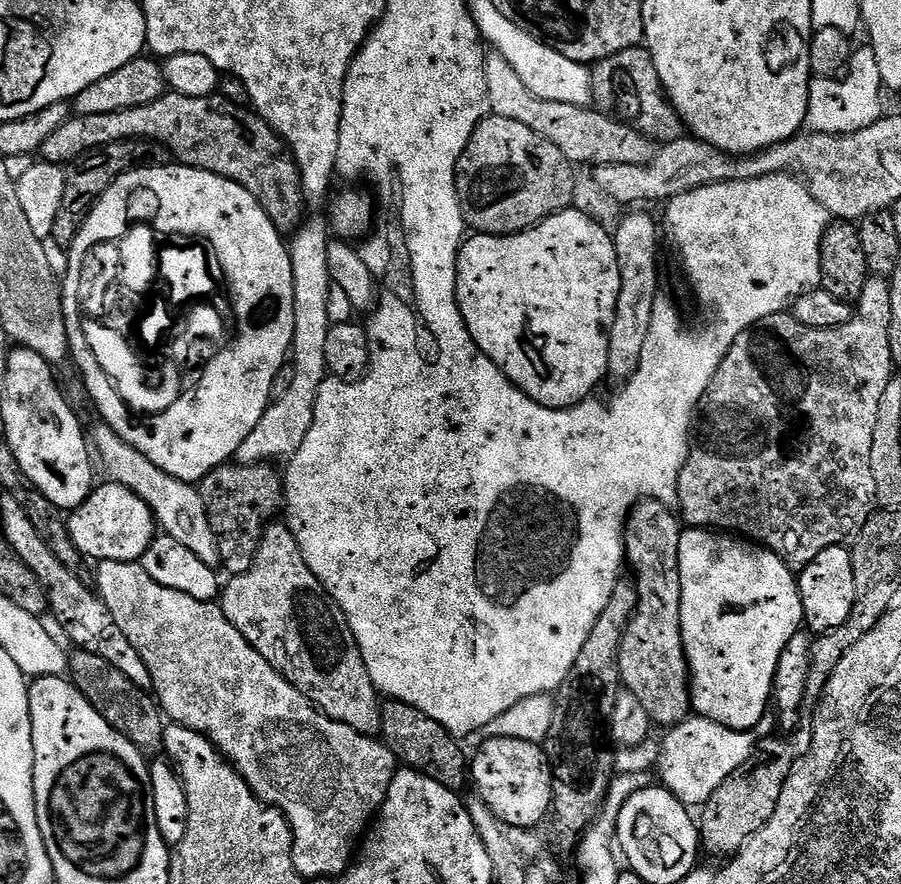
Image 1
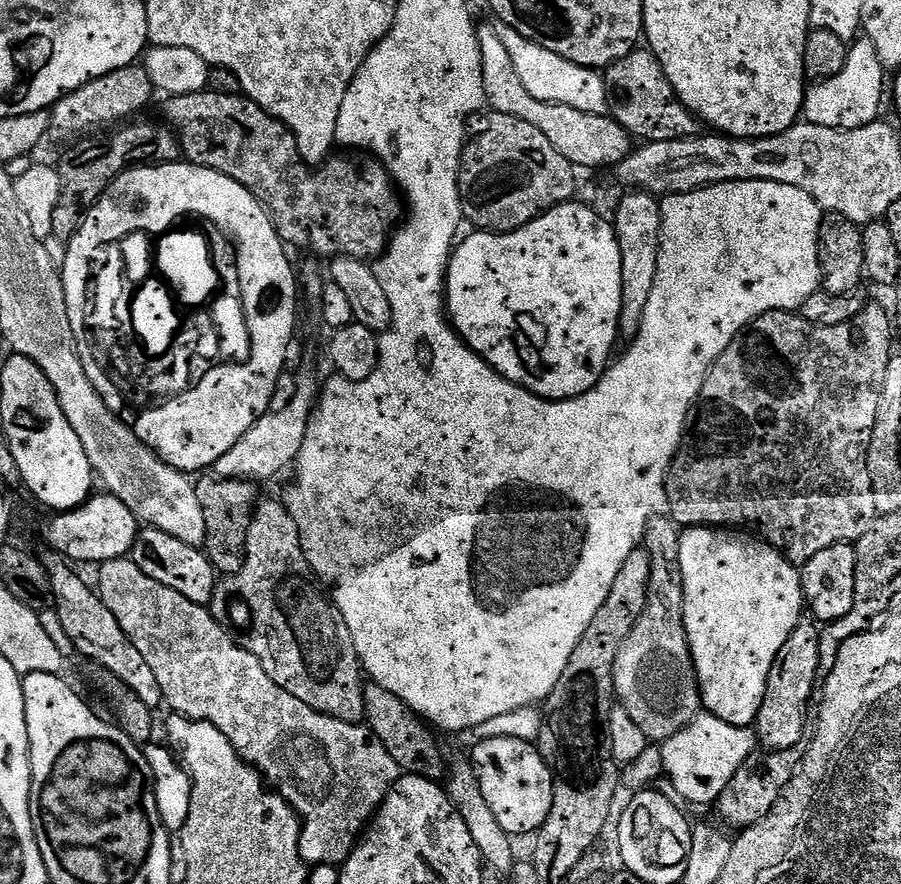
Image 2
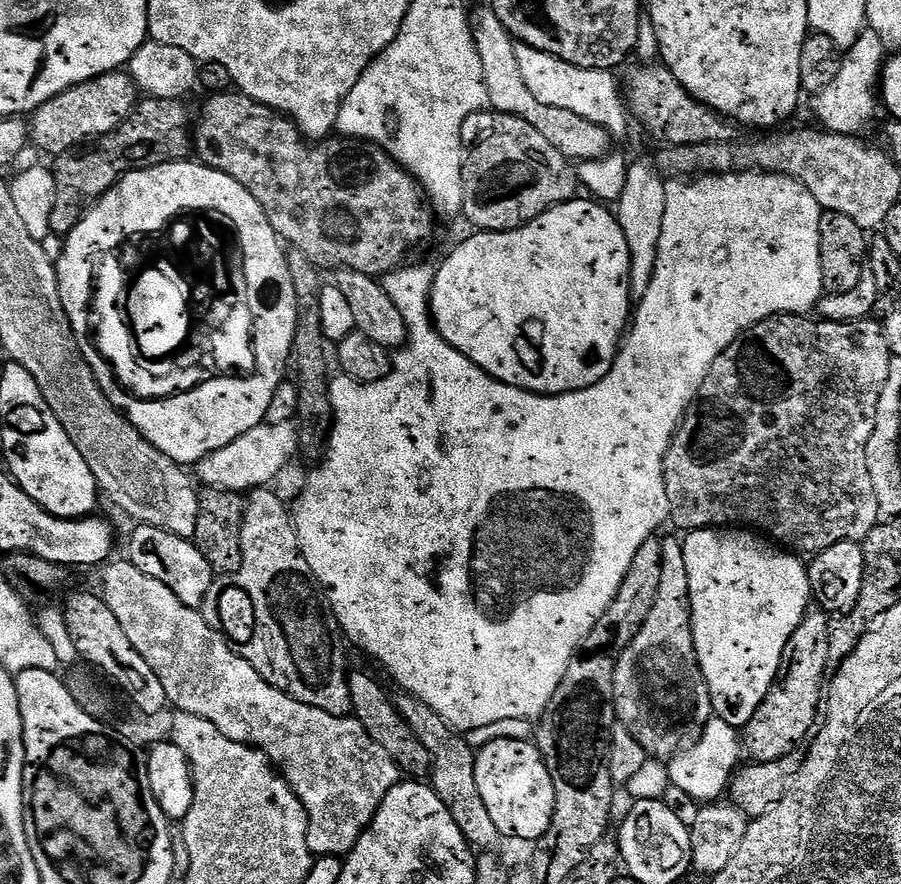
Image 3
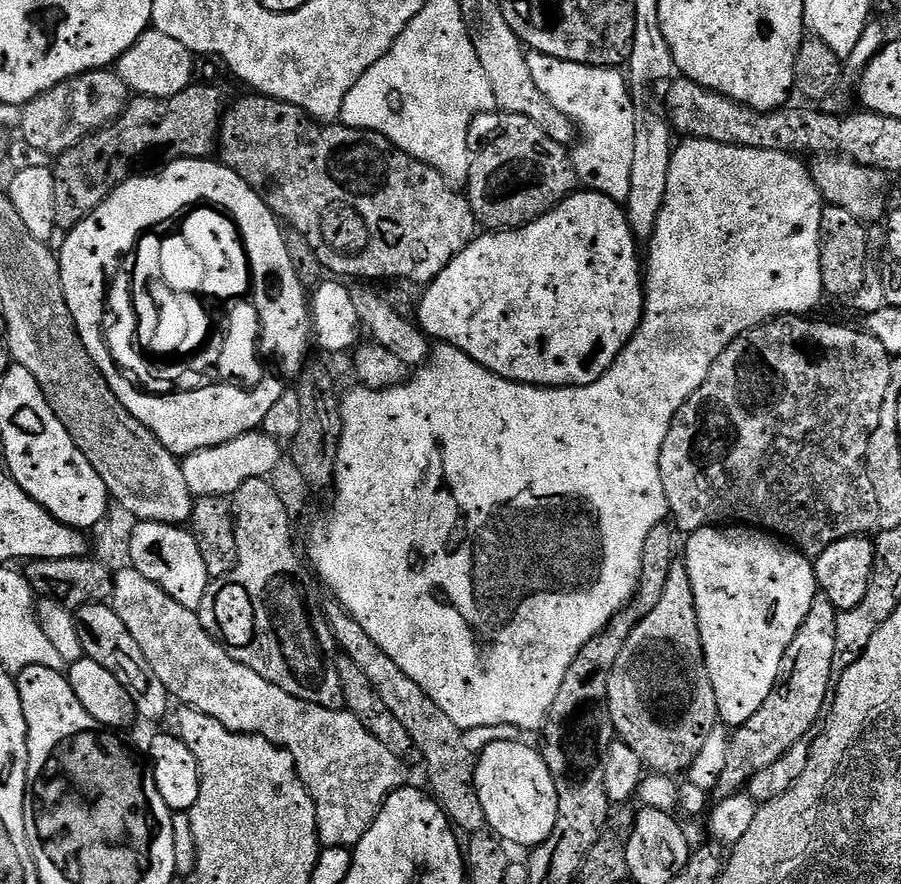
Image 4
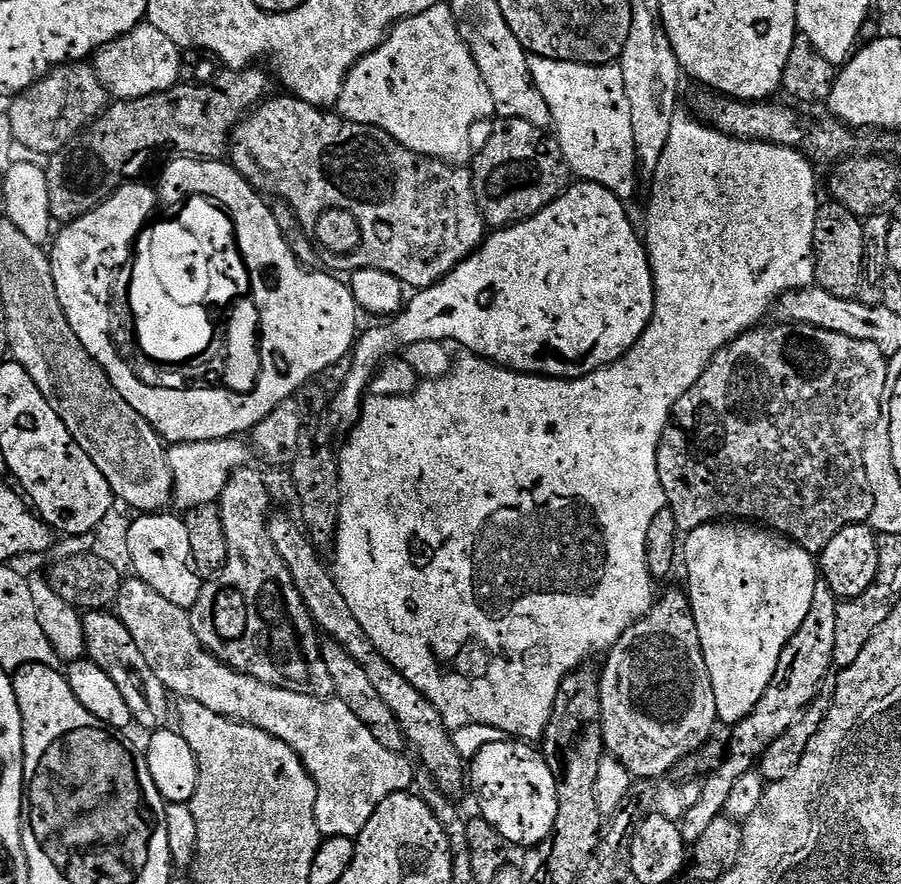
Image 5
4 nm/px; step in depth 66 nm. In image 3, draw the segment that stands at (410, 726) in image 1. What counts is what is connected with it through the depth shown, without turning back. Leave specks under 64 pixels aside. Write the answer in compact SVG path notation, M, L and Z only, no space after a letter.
M349 671L348 685L350 686L352 716L364 727L366 734L370 734L370 738L374 738L374 742L378 742L378 746L382 746L382 750L386 750L386 754L390 754L390 758L394 758L394 762L400 767L400 771L405 777L427 777L432 770L430 750L426 750L426 746L422 746L422 742L418 740L414 730L410 730L410 726L402 718L402 714L398 714L395 699L391 695L388 697L384 693L383 686L378 681L371 680L364 672Z

